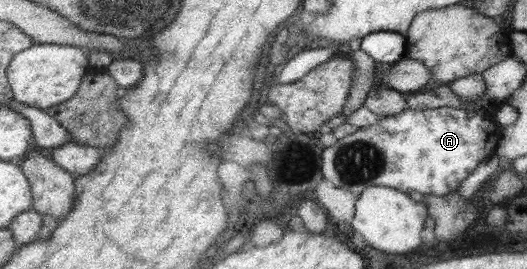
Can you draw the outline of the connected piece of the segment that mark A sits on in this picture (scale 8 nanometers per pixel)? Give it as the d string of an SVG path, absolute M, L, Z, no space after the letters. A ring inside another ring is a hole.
M447 106L422 110L406 107L325 147L319 171L335 187L356 196L371 186L442 196L455 192L483 160L491 157L500 139L501 127L488 114Z

